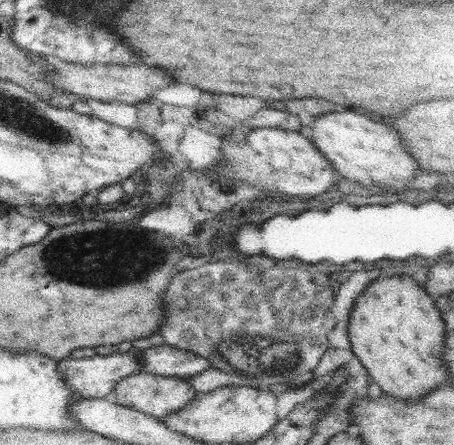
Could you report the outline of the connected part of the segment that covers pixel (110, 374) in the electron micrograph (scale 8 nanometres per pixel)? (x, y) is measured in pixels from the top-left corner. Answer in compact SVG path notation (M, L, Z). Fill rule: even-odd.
M133 349L125 353L121 353L119 350L119 352L105 356L97 354L91 358L74 359L69 357L57 361L57 369L63 380L68 382L71 389L75 390L82 399L110 397L117 382L131 374L140 372L141 362L137 356L139 352L139 349Z

